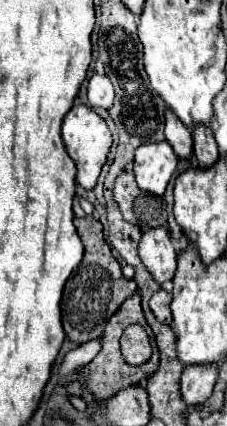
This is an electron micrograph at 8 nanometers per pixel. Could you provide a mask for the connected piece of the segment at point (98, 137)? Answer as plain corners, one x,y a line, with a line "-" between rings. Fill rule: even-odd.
74,104
72,110
64,116
64,122
62,122
62,138
64,138
64,144
66,144
66,150
68,150
70,158
76,162
76,168
78,168
76,182
82,188
92,190
96,186
96,180
100,176
102,166
106,164
106,156
108,156
108,150
112,146
112,134
108,130
106,122
90,106

